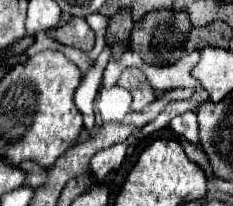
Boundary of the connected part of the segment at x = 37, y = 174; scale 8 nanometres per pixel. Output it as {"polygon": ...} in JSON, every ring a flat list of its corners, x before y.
{"polygon":[[22,162,20,164,20,168,28,174,28,186,34,186,34,188,38,188,38,186,42,186,42,184,46,184,46,180,48,180,48,170,46,168,40,168,38,164,34,164,34,162]]}

